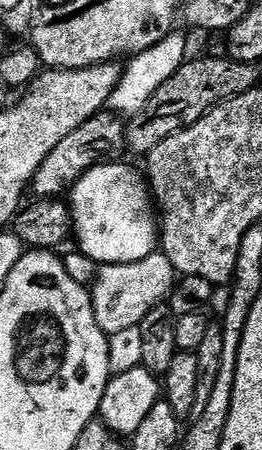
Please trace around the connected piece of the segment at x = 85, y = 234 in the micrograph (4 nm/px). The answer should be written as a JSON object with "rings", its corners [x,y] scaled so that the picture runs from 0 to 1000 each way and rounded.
{"rings":[[[370,360],[256,427],[290,549],[374,591],[531,582],[607,551],[592,453],[534,371],[447,360]]]}

